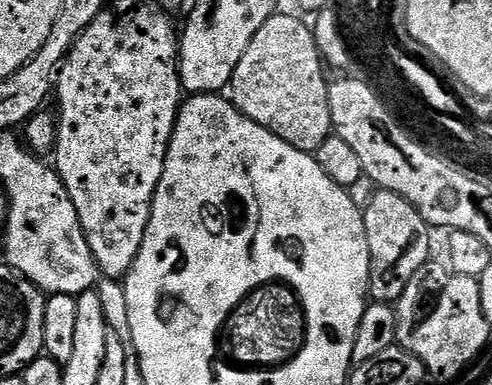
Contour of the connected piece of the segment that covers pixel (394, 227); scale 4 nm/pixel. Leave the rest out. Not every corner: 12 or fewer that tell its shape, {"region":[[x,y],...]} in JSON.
{"region":[[384,189],[363,214],[369,297],[400,300],[431,259],[430,226]]}

